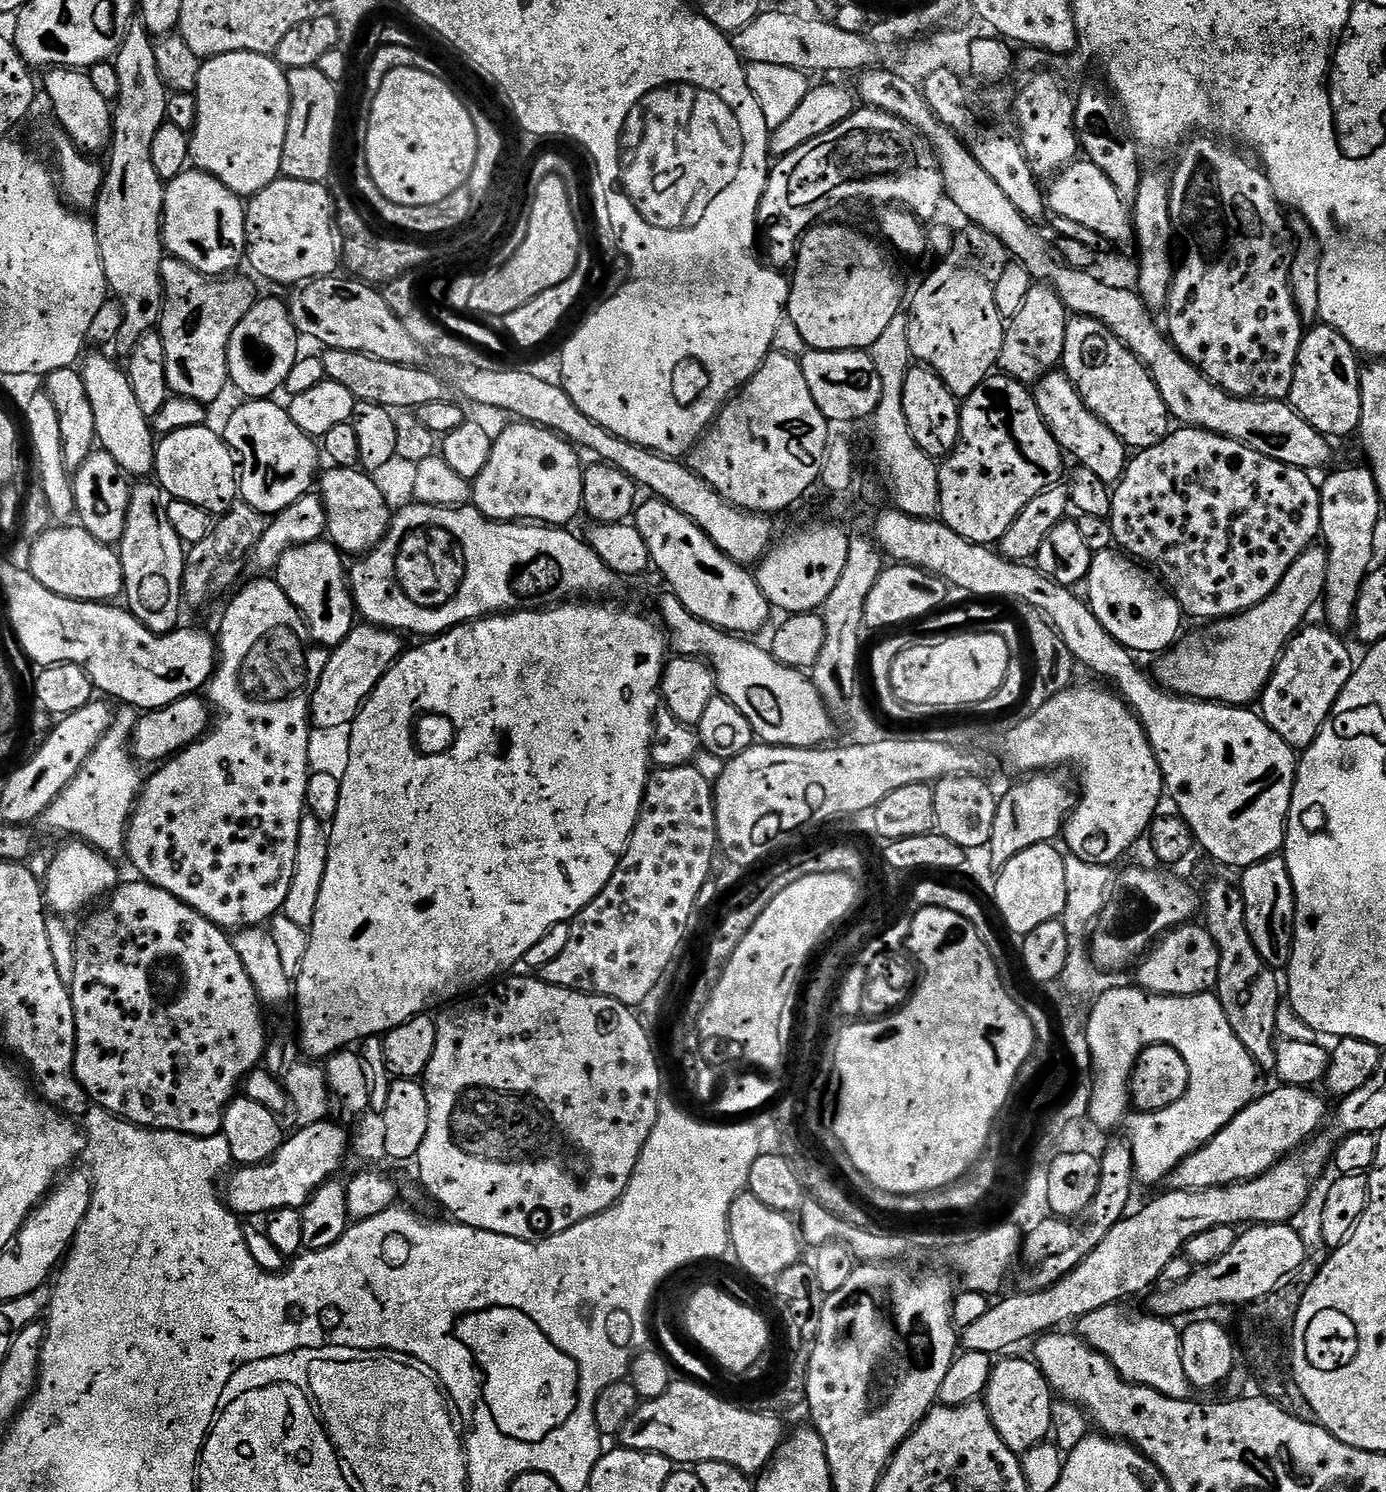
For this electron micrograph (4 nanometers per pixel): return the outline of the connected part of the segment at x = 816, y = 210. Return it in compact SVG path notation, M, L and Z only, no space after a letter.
M860 106L857 107L850 118L846 118L838 126L826 130L826 134L822 134L818 138L810 138L810 142L798 146L798 150L790 150L790 154L779 157L779 159L771 165L768 173L768 181L766 182L766 190L760 199L760 223L758 225L758 232L762 237L762 248L766 253L767 263L777 270L787 269L787 264L788 267L795 265L796 254L805 232L813 227L821 218L827 217L824 215L826 215L835 204L840 204L843 200L865 200L868 204L888 204L884 206L895 206L897 209L915 216L916 219L921 222L929 222L928 220L935 218L936 211L940 208L940 203L945 203L946 200L944 179L940 173L940 166L936 163L935 152L933 152L932 148L928 145L928 141L925 140L923 136L913 132L907 124L903 124L898 118L894 118L885 112L880 112L877 108Z

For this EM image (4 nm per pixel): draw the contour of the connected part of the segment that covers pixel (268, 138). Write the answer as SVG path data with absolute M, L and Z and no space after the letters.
M235 52L209 56L201 63L198 86L194 93L198 114L196 129L191 132L188 151L193 165L208 172L218 182L241 198L251 198L281 175L282 150L286 142L286 126L290 118L290 86L288 73L271 55Z

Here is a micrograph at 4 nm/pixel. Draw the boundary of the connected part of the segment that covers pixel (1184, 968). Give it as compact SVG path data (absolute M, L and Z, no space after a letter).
M1196 922L1182 924L1164 933L1135 965L1135 983L1158 996L1197 996L1212 992L1218 982L1219 957L1218 946L1207 928Z

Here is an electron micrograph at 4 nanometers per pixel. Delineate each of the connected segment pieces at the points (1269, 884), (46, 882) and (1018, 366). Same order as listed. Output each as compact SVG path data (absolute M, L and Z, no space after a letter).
M1277 854L1245 868L1238 885L1244 899L1244 917L1250 942L1273 970L1287 969L1292 961L1292 938L1296 926L1296 895L1283 855Z
M79 838L64 843L68 844L57 850L56 857L48 868L48 877L43 877L42 887L47 907L57 917L69 918L75 912L82 911L87 904L95 905L99 896L107 897L117 887L118 879L116 880L116 868L112 865L115 863L103 852Z
M1044 282L1033 283L1032 289L1026 294L1026 300L1022 302L1022 310L1018 310L1018 314L1007 321L1002 350L1000 351L999 371L1003 375L1020 381L1025 386L1035 385L1037 380L1043 378L1047 372L1053 371L1063 361L1066 326L1069 319L1070 313L1064 307L1064 303L1061 302L1055 288Z

